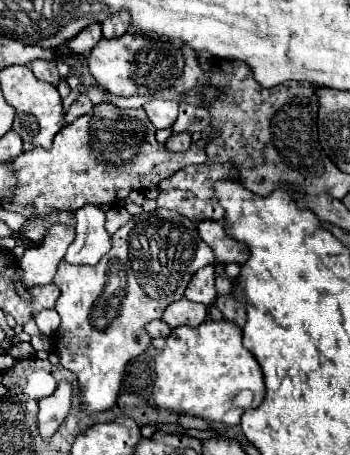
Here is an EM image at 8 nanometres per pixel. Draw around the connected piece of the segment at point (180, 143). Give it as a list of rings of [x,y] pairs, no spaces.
[[[181,132],[181,134],[173,134],[167,144],[165,144],[167,152],[185,152],[191,148],[191,134],[189,132]]]

